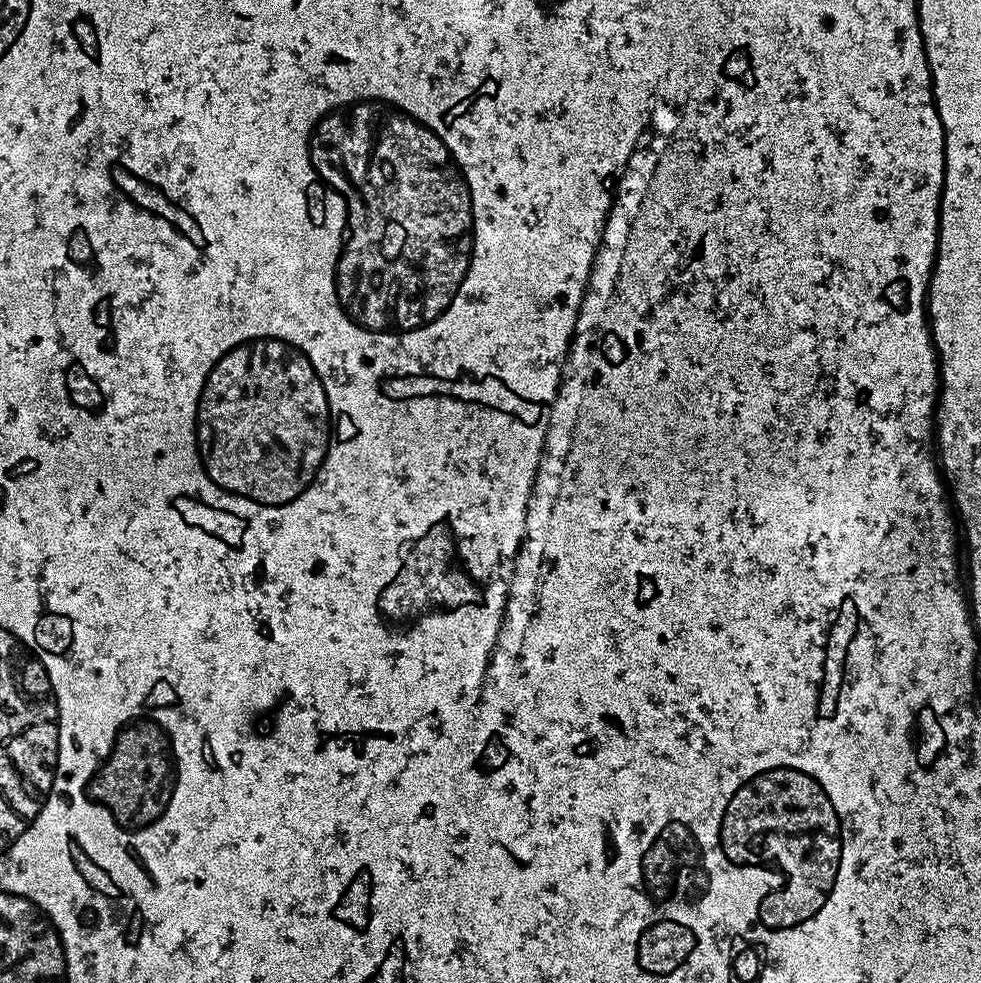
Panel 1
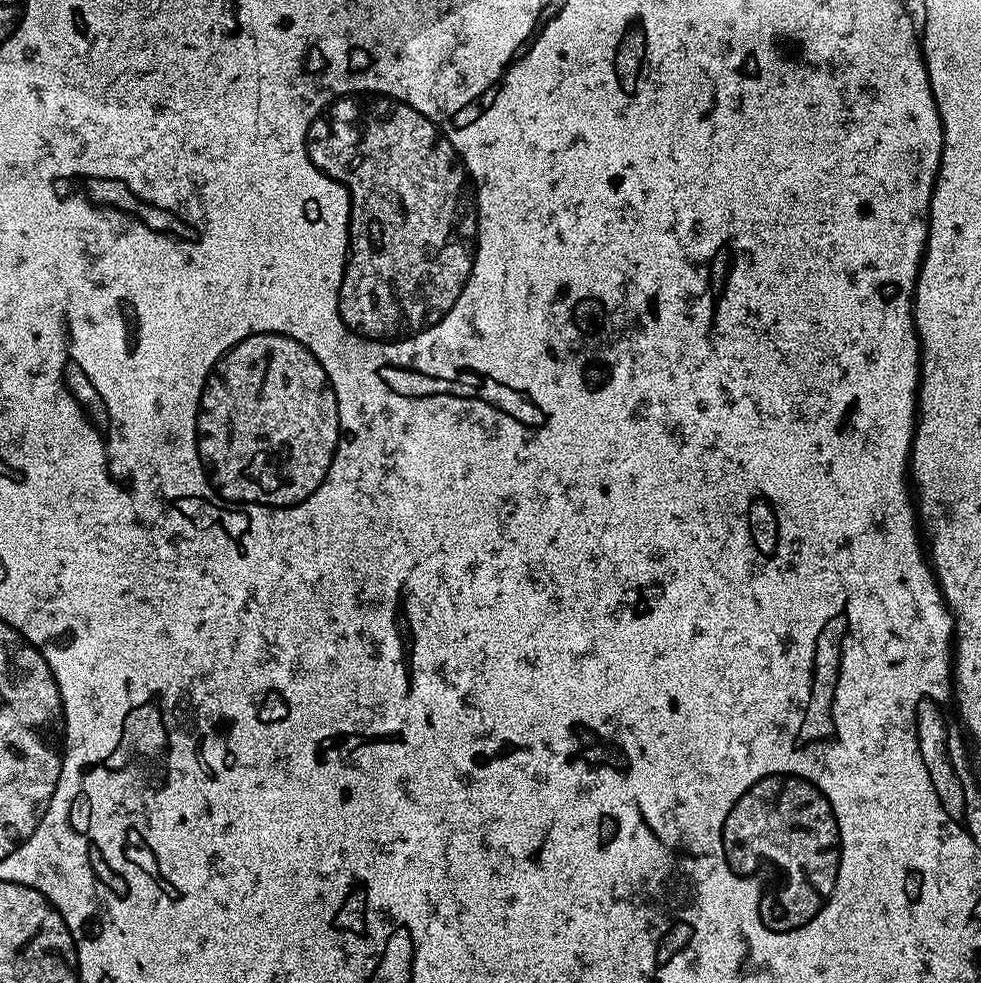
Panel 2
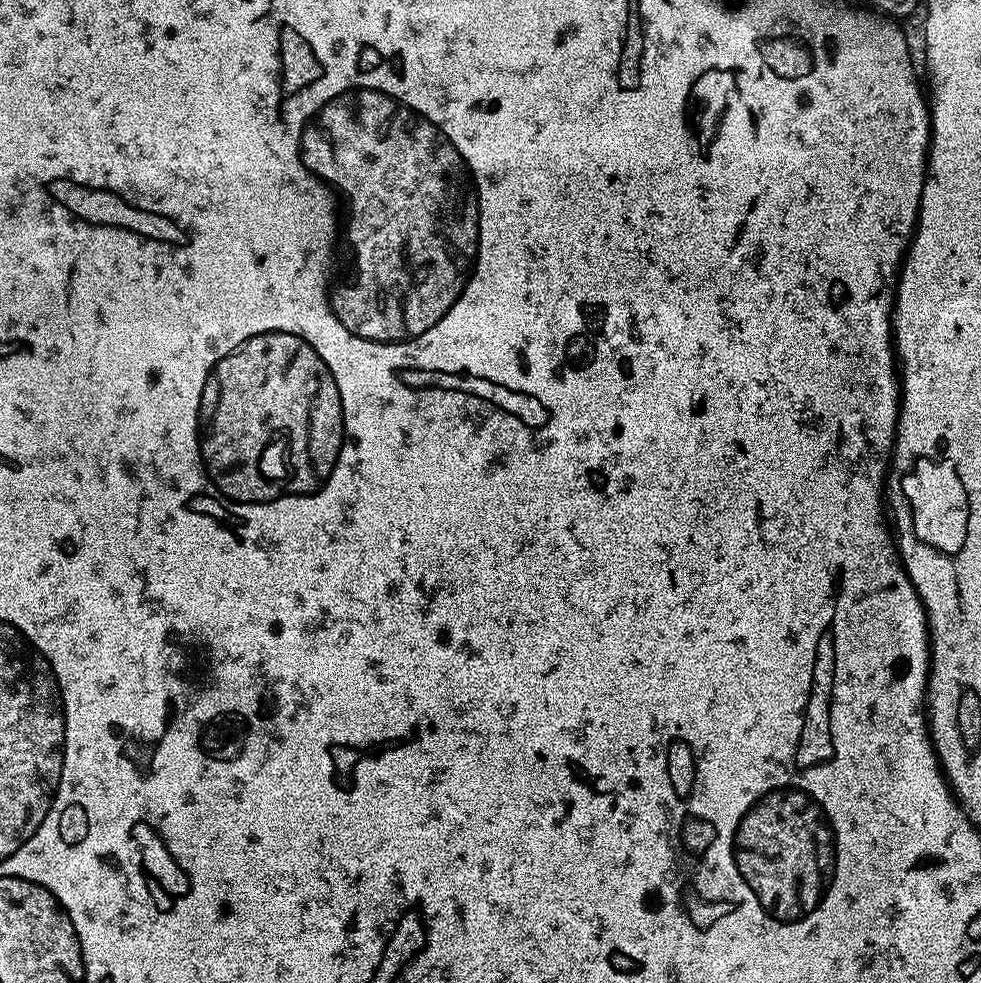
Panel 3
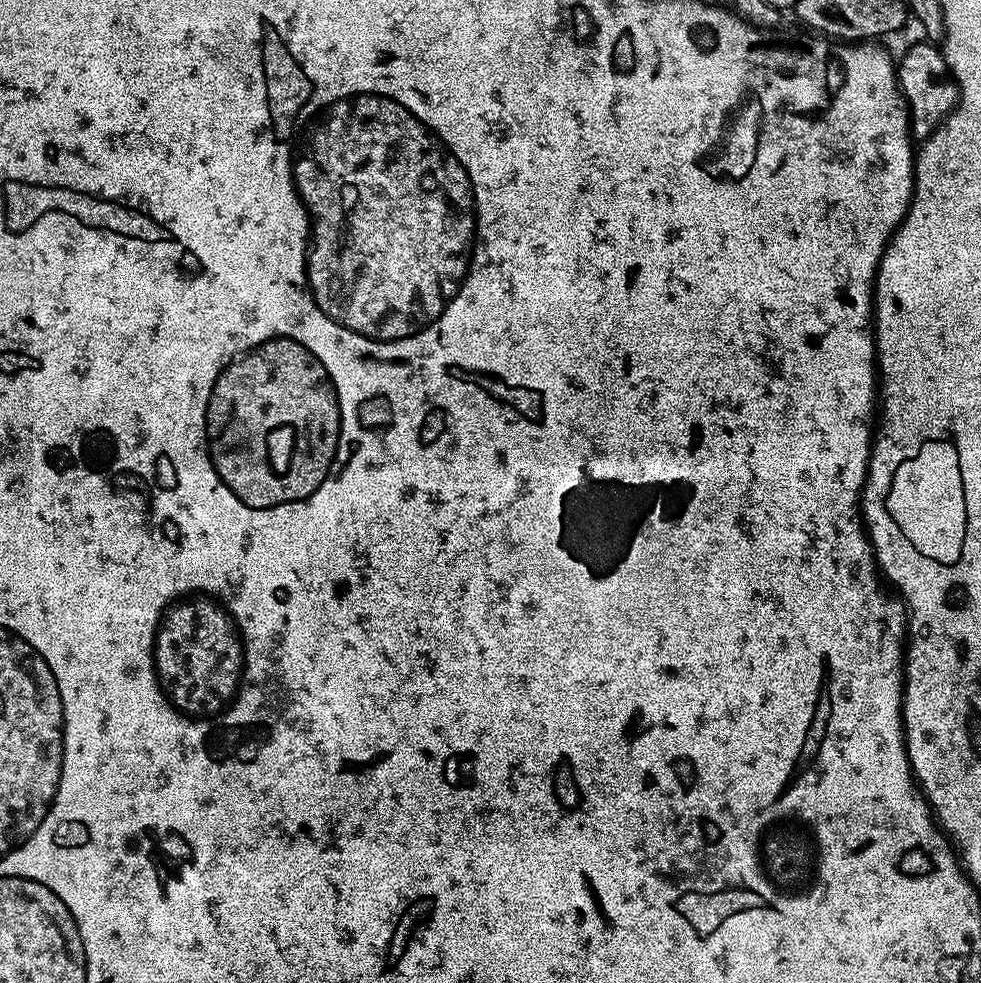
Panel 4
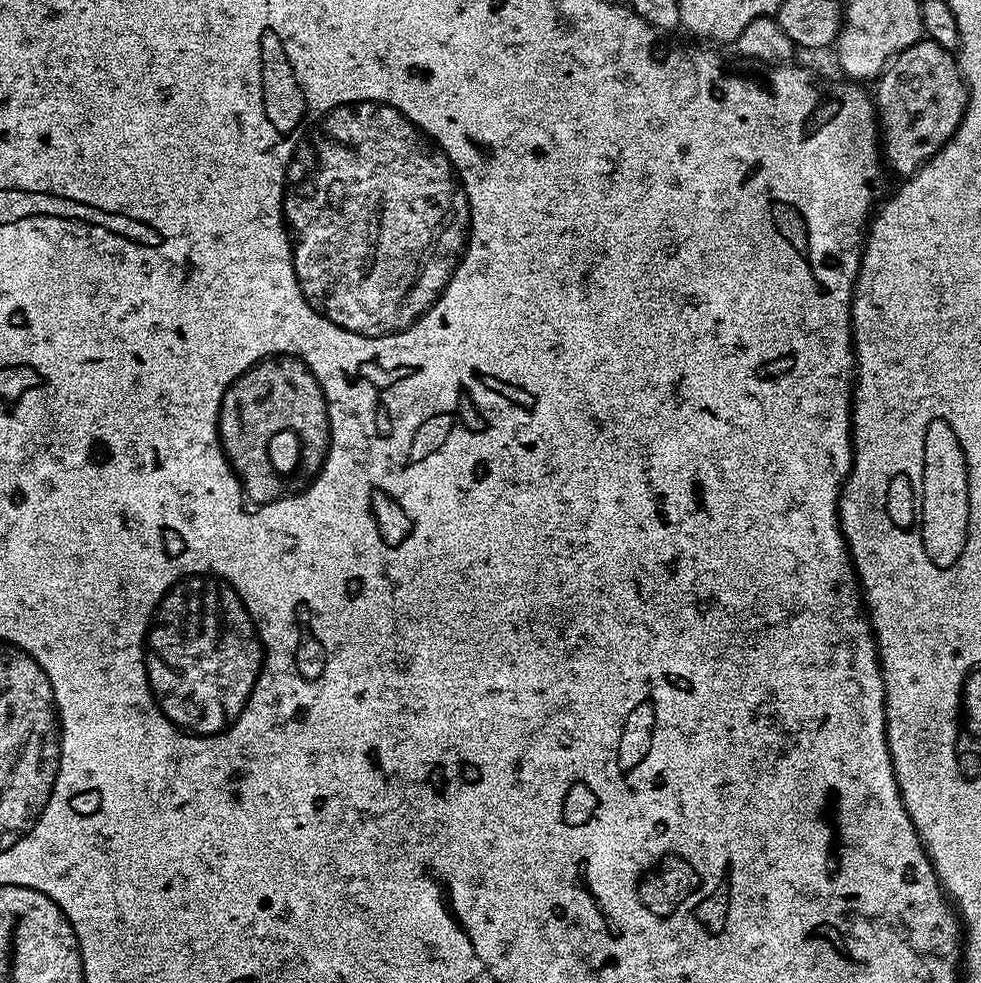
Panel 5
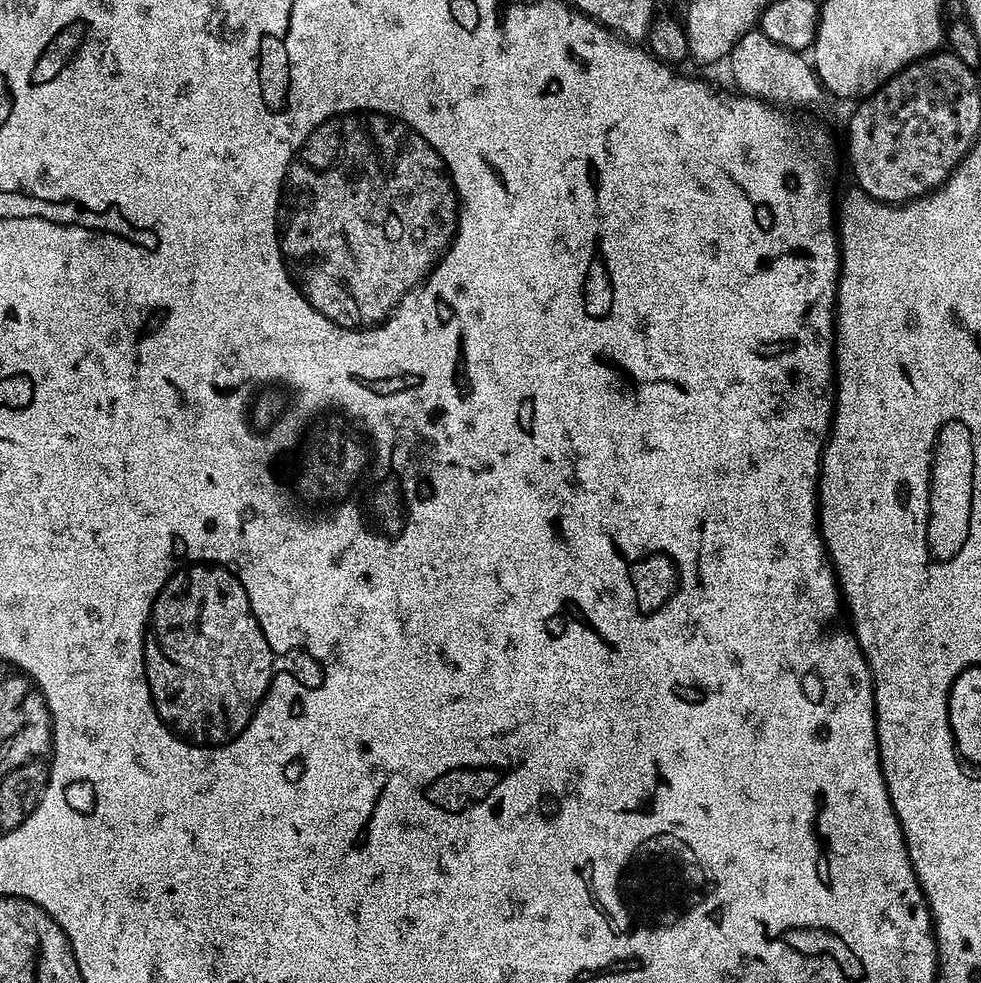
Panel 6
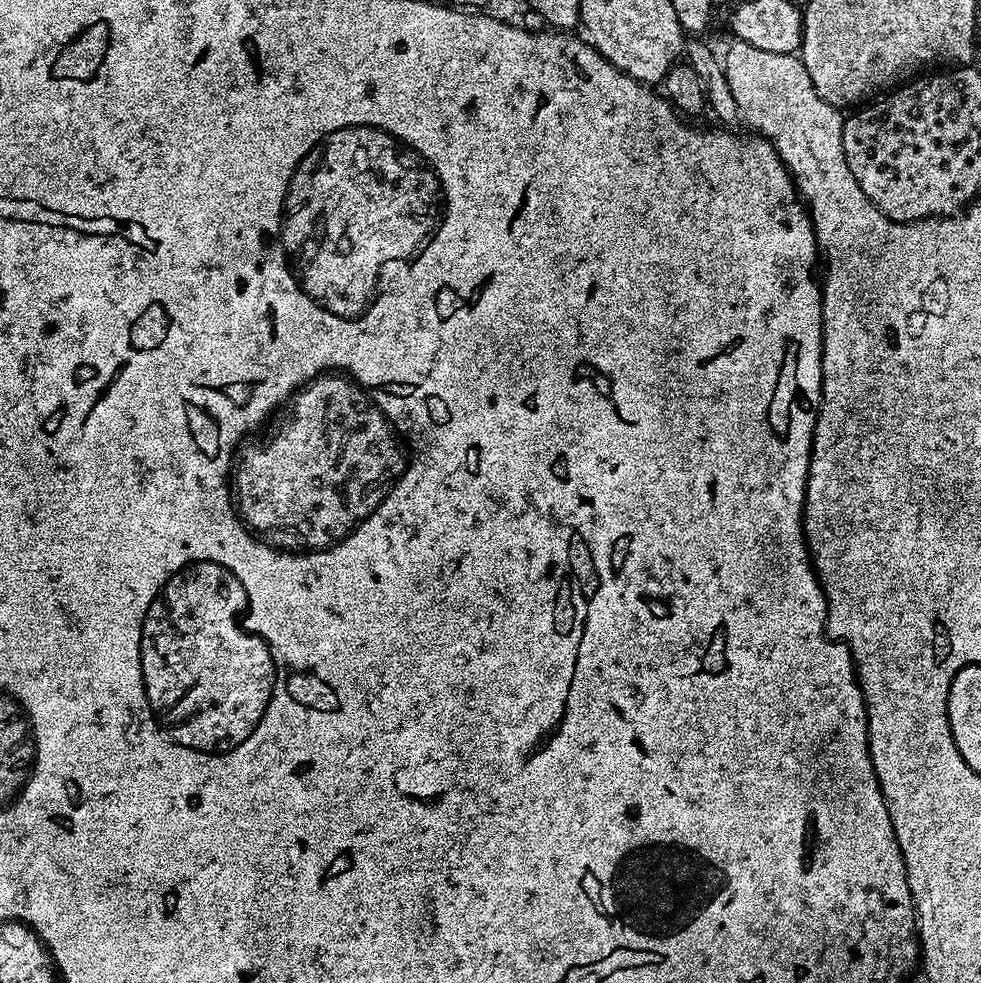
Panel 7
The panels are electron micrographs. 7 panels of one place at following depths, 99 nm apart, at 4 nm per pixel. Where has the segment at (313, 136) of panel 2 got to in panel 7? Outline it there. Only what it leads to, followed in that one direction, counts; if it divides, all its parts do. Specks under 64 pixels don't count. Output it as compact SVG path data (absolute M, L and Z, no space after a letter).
M343 128L337 132L331 132L320 143L307 152L302 162L297 166L288 183L288 192L284 195L284 214L280 226L280 242L284 245L288 257L292 275L299 282L301 290L318 306L330 310L330 314L355 318L361 316L367 310L377 295L376 283L380 280L380 271L387 264L395 260L407 261L417 255L418 249L431 237L438 227L438 221L442 215L442 193L440 191L440 179L429 168L427 162L407 144L400 143L395 136L384 132L381 128Z

